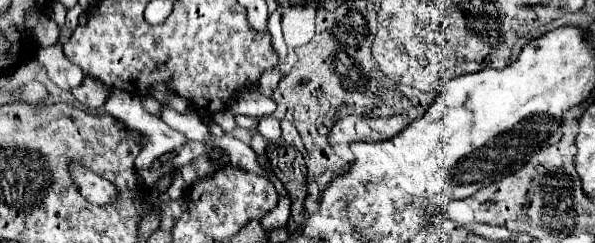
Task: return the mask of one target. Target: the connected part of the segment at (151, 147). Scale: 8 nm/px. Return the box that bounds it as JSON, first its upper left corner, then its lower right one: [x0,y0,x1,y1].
[105,90,185,170]

